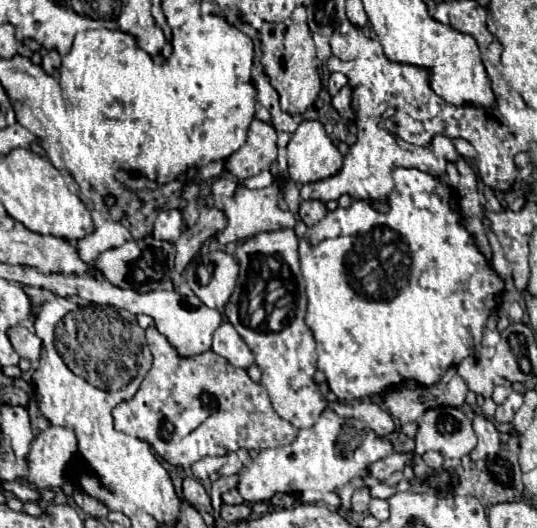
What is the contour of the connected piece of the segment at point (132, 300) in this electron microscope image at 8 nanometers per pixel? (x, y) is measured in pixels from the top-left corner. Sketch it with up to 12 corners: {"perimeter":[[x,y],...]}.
{"perimeter":[[113,288],[111,306],[151,316],[179,354],[211,348],[219,310],[173,290]]}

